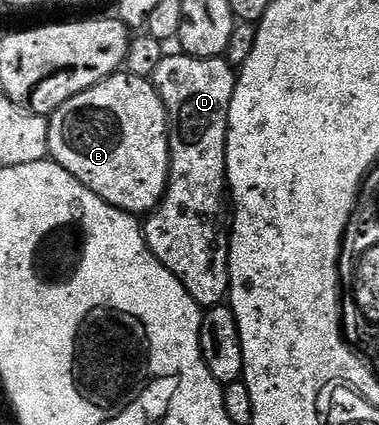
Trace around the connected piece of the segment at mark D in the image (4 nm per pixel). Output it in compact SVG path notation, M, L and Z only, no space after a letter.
M167 53L152 79L170 122L170 179L166 195L145 215L142 235L148 248L203 308L221 306L230 293L230 231L226 185L228 112L235 67L220 58Z

